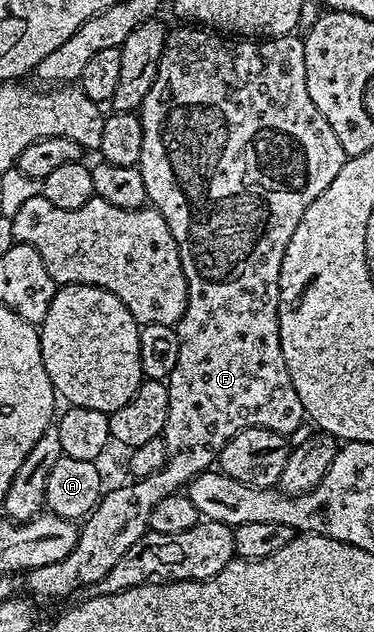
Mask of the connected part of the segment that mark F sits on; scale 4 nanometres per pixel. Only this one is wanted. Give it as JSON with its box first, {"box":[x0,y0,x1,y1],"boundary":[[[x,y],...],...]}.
{"box":[26,24,346,599],"boundary":[[[180,24],[176,31],[169,33],[164,39],[164,51],[162,52],[162,60],[158,68],[158,76],[154,80],[154,84],[150,88],[150,92],[146,92],[146,100],[141,104],[138,111],[140,115],[140,123],[142,124],[142,156],[140,157],[140,171],[142,172],[142,184],[146,184],[146,192],[148,193],[148,202],[157,210],[158,213],[166,220],[166,224],[170,224],[170,232],[174,236],[174,240],[178,244],[178,252],[182,256],[182,272],[186,276],[186,288],[188,289],[188,303],[186,304],[186,312],[180,317],[179,322],[176,323],[175,328],[180,337],[180,347],[178,348],[178,364],[174,364],[174,372],[170,372],[170,376],[166,380],[168,383],[168,395],[170,396],[170,412],[166,416],[166,424],[164,425],[163,440],[164,448],[168,452],[168,460],[158,472],[154,472],[145,478],[137,478],[129,481],[129,486],[120,486],[117,490],[112,490],[103,495],[100,501],[96,503],[96,507],[92,509],[92,513],[87,518],[83,519],[80,526],[80,535],[74,544],[74,548],[70,552],[70,556],[66,556],[66,560],[58,560],[58,564],[46,564],[39,566],[33,570],[27,571],[26,578],[28,578],[27,593],[33,599],[36,598],[64,598],[67,594],[72,594],[75,590],[80,590],[83,586],[88,588],[95,587],[98,580],[102,580],[102,576],[106,576],[106,572],[110,572],[110,568],[114,568],[114,564],[118,564],[118,560],[122,560],[122,555],[126,553],[126,548],[130,548],[130,544],[134,544],[134,540],[138,540],[143,534],[147,534],[148,521],[150,520],[150,512],[154,508],[154,504],[158,504],[158,500],[163,500],[166,496],[183,491],[187,487],[188,481],[194,476],[198,476],[203,470],[209,469],[219,459],[222,448],[233,438],[238,432],[242,432],[246,428],[254,428],[255,426],[265,426],[270,432],[278,432],[279,434],[290,436],[298,428],[298,424],[302,424],[306,420],[304,409],[302,408],[302,400],[298,400],[298,392],[294,392],[294,384],[290,380],[290,372],[286,368],[286,360],[282,356],[282,344],[280,343],[280,269],[282,268],[282,256],[286,256],[286,244],[290,244],[290,236],[294,236],[294,228],[298,228],[298,220],[302,220],[302,216],[306,212],[306,208],[310,204],[314,204],[314,200],[318,196],[322,196],[322,192],[330,184],[330,180],[334,180],[334,176],[338,176],[338,172],[343,168],[346,161],[346,155],[342,144],[338,144],[338,136],[334,136],[334,128],[330,128],[330,124],[326,124],[326,116],[322,116],[322,112],[318,112],[318,108],[314,108],[314,100],[310,100],[310,88],[306,88],[306,56],[304,55],[304,40],[303,37],[297,36],[295,33],[284,34],[281,38],[266,38],[263,40],[237,40],[232,36],[225,36],[220,32],[213,32],[207,28],[197,28],[192,24]]]}

